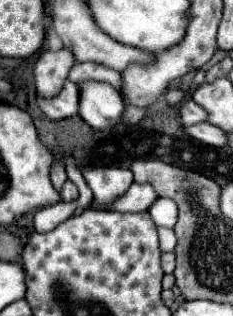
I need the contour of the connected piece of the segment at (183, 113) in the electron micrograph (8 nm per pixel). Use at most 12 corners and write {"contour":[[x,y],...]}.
{"contour":[[192,99],[180,107],[182,125],[208,121],[208,113]]}

